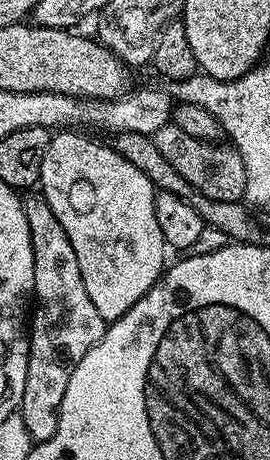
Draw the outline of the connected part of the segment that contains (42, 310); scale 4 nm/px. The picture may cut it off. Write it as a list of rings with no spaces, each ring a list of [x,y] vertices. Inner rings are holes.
[[[29,192],[23,201],[35,260],[35,305],[27,326],[27,384],[23,388],[19,413],[34,443],[39,443],[55,436],[57,410],[63,404],[67,380],[71,380],[71,372],[75,372],[79,360],[83,360],[89,349],[105,335],[107,323],[103,316],[99,316],[95,304],[91,304],[87,288],[83,288],[83,272],[79,272],[79,260],[75,260],[75,248],[71,248],[71,240],[67,240],[63,224],[55,220],[55,212],[51,212],[51,204],[47,204],[45,195]]]

